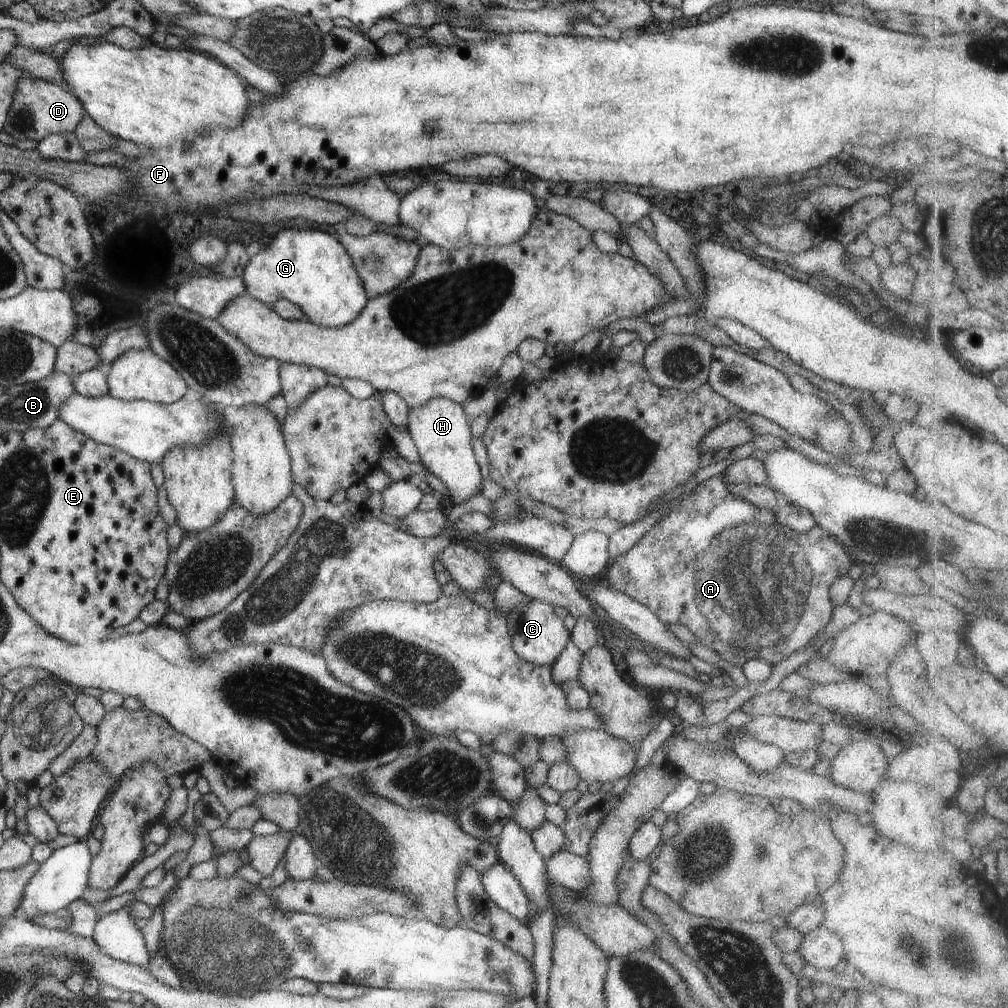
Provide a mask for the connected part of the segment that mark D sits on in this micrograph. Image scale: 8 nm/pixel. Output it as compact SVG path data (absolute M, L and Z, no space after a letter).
M24 76L18 80L18 88L12 94L2 138L16 144L22 140L38 142L52 133L68 134L70 132L72 134L85 113L82 102L68 88L41 78Z

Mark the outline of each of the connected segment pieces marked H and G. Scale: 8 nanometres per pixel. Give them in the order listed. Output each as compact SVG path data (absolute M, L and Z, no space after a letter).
M432 398L430 402L426 402L424 406L416 406L410 410L408 414L407 428L414 440L420 454L420 464L426 469L435 474L444 486L448 488L448 494L452 500L452 505L462 504L468 498L472 498L474 494L481 494L482 490L482 470L481 461L482 457L476 457L474 448L472 448L472 432L470 432L471 418L464 412L464 405L455 403L453 400L444 398Z
M291 227L280 230L270 241L260 248L258 254L249 259L242 276L246 283L246 290L252 298L264 302L269 307L280 299L289 300L304 312L308 321L318 326L332 328L352 322L364 310L369 302L364 282L354 268L352 257L336 235L319 230L318 227L302 229Z

